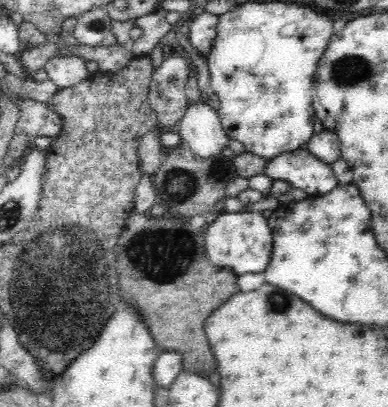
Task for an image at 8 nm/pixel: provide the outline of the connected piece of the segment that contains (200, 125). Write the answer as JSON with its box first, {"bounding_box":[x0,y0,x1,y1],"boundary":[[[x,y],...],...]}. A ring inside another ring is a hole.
{"bounding_box":[178,99,229,158],"boundary":[[[202,99],[189,103],[178,125],[182,143],[199,158],[215,157],[227,145],[229,136],[220,122],[220,115]]]}

